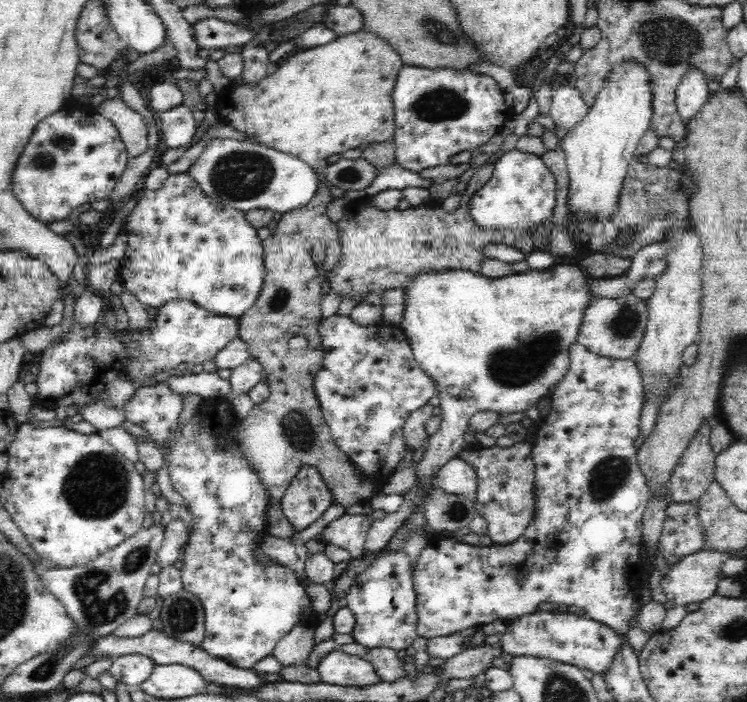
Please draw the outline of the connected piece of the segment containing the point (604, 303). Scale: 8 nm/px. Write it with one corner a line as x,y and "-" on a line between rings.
622,294
620,298
594,299
583,312
577,342
602,357
634,360
646,332
649,319
647,308
647,302
633,294

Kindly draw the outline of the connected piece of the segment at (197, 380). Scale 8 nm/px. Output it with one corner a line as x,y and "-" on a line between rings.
202,371
200,374
183,375
175,372
168,372
164,379
169,388
180,396
196,394
203,400
210,397
226,397
230,392
230,383
218,376
217,373

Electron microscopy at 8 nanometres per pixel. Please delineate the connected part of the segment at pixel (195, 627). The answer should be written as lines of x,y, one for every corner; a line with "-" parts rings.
182,589
165,598
159,618
166,635
203,647
206,636
205,608
195,594

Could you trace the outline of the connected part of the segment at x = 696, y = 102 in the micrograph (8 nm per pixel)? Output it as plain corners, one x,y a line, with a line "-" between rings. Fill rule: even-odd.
688,70
680,80
676,90
676,110
683,123
687,123
706,104
709,98
709,89
700,70

